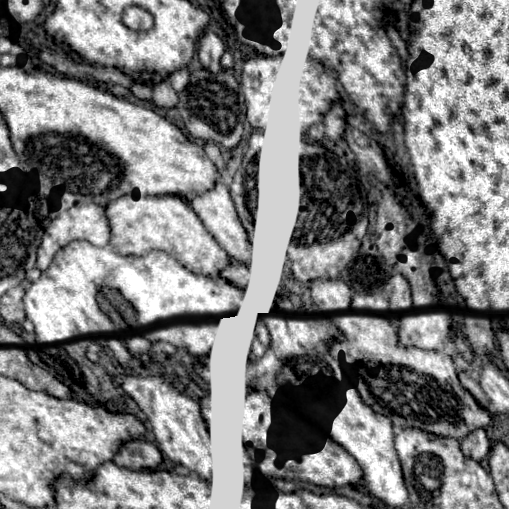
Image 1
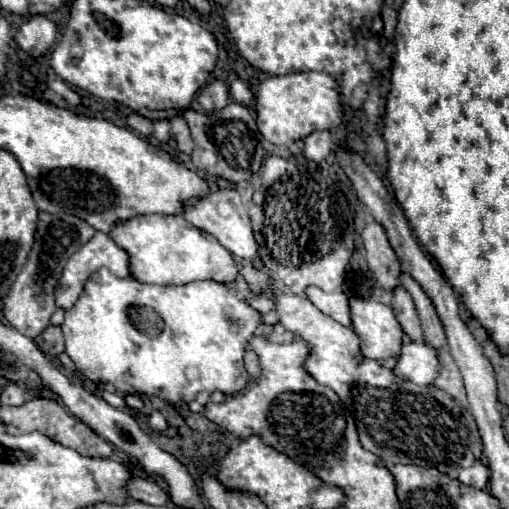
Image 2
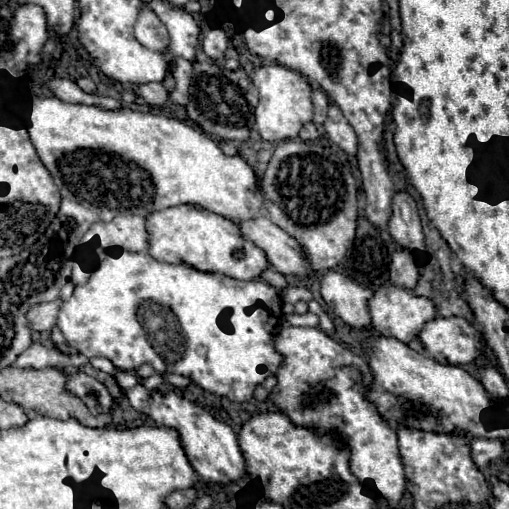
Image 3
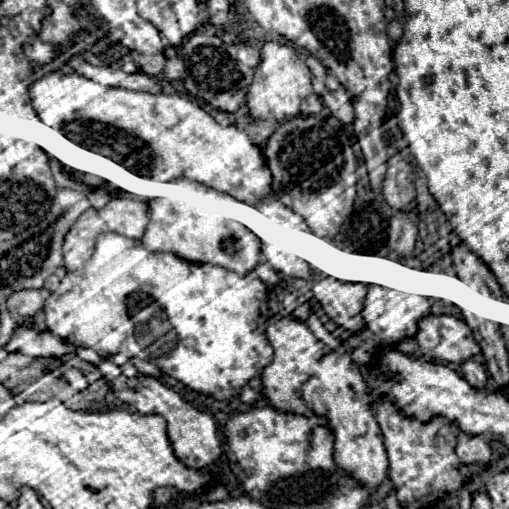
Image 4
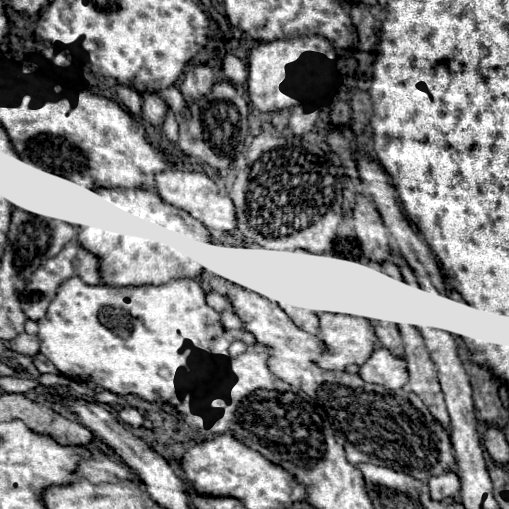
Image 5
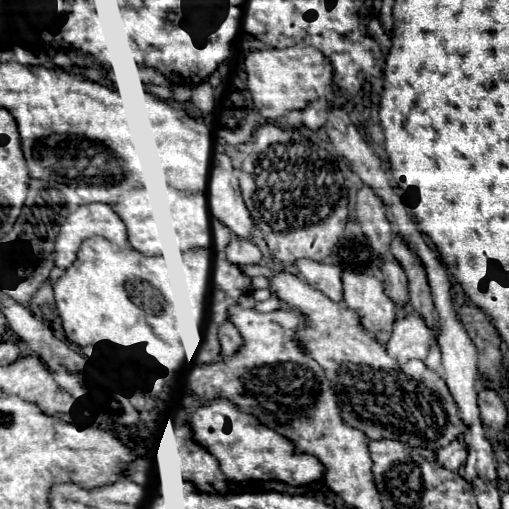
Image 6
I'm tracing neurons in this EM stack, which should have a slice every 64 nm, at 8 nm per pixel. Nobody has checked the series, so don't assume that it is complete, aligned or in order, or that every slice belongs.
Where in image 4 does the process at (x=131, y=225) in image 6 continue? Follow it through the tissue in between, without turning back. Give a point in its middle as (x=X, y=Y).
(x=197, y=228)

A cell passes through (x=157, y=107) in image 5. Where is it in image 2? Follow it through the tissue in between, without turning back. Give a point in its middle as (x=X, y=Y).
(x=162, y=129)

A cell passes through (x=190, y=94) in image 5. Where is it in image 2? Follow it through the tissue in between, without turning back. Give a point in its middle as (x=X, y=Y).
(x=216, y=96)

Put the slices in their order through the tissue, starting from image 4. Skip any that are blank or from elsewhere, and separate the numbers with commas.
4, 3, 1, 6, 2, 5

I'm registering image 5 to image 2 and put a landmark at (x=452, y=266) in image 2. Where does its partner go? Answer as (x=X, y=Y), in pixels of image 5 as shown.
(x=439, y=238)

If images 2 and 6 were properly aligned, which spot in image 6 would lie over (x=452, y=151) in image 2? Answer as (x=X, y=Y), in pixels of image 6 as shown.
(x=444, y=136)

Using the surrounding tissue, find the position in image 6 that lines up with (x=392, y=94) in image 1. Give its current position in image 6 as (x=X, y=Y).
(x=373, y=82)

